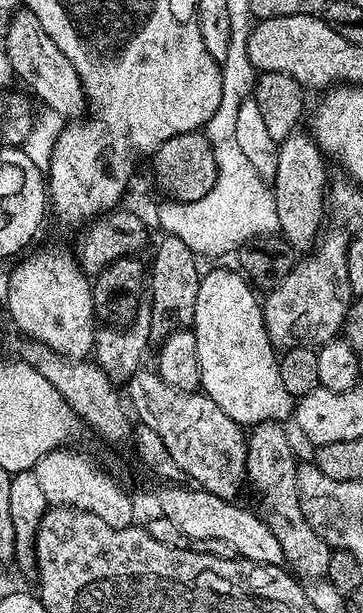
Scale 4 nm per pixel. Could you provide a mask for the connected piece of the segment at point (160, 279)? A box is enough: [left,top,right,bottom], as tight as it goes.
[146,234,202,341]

